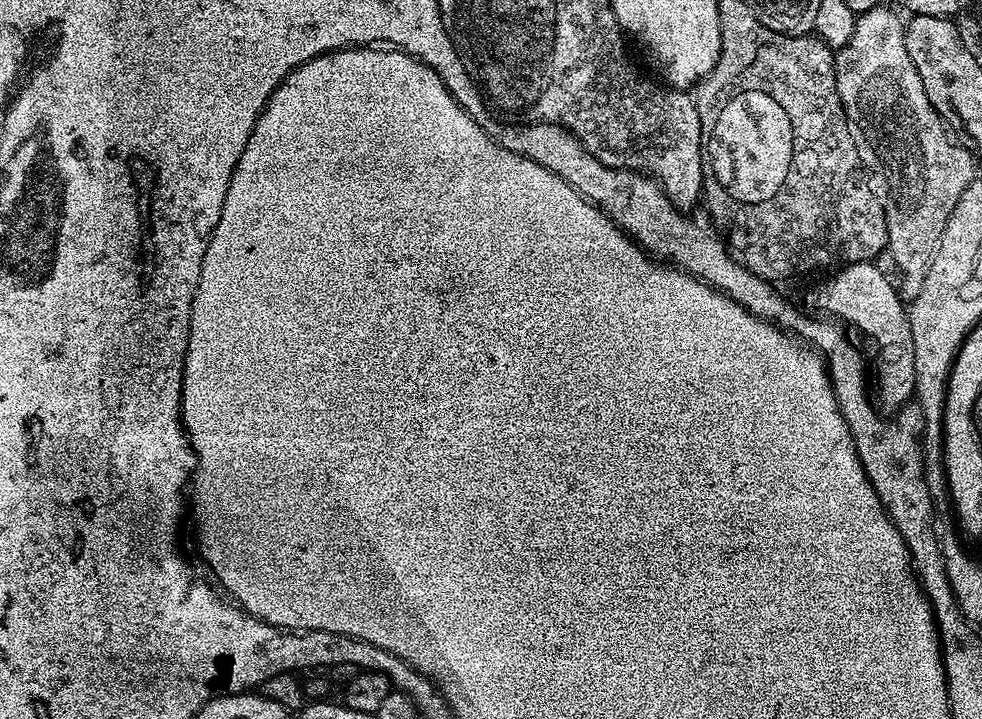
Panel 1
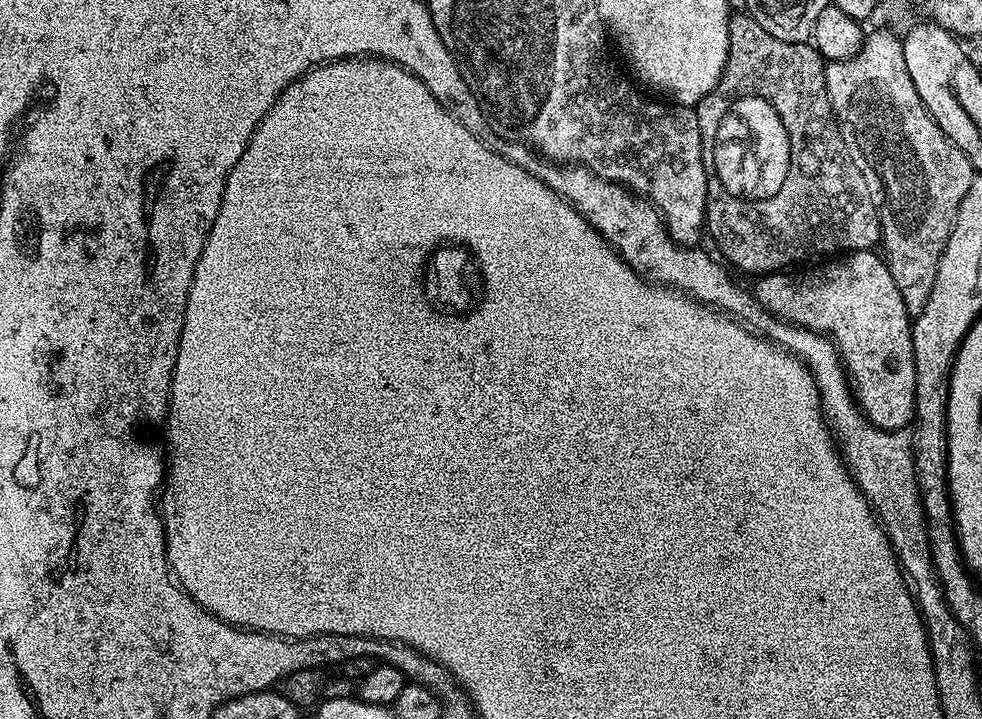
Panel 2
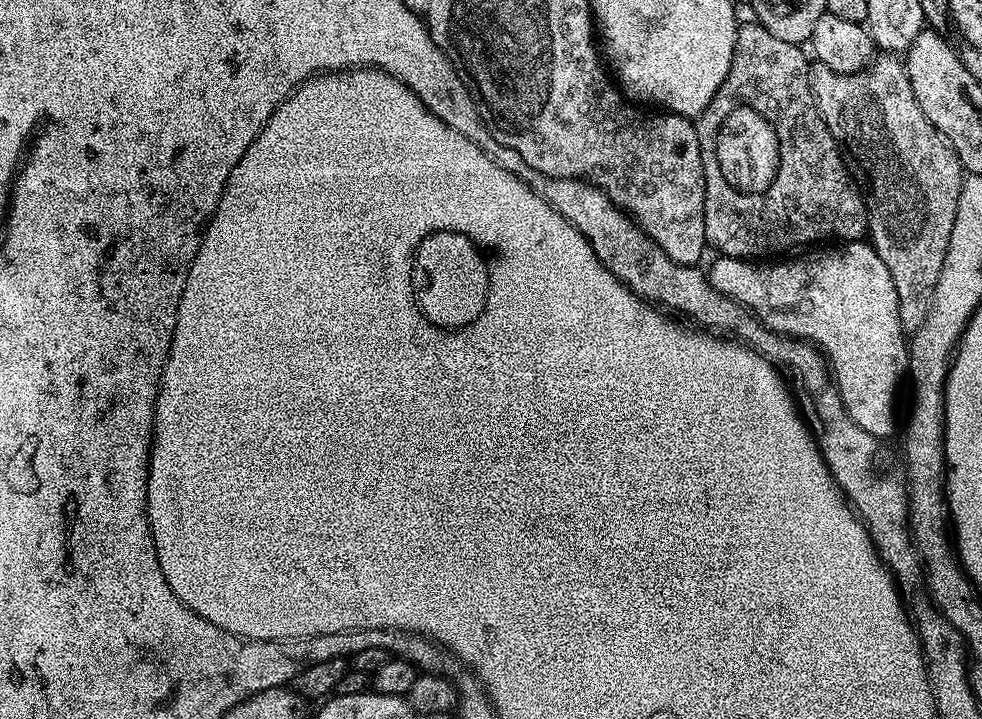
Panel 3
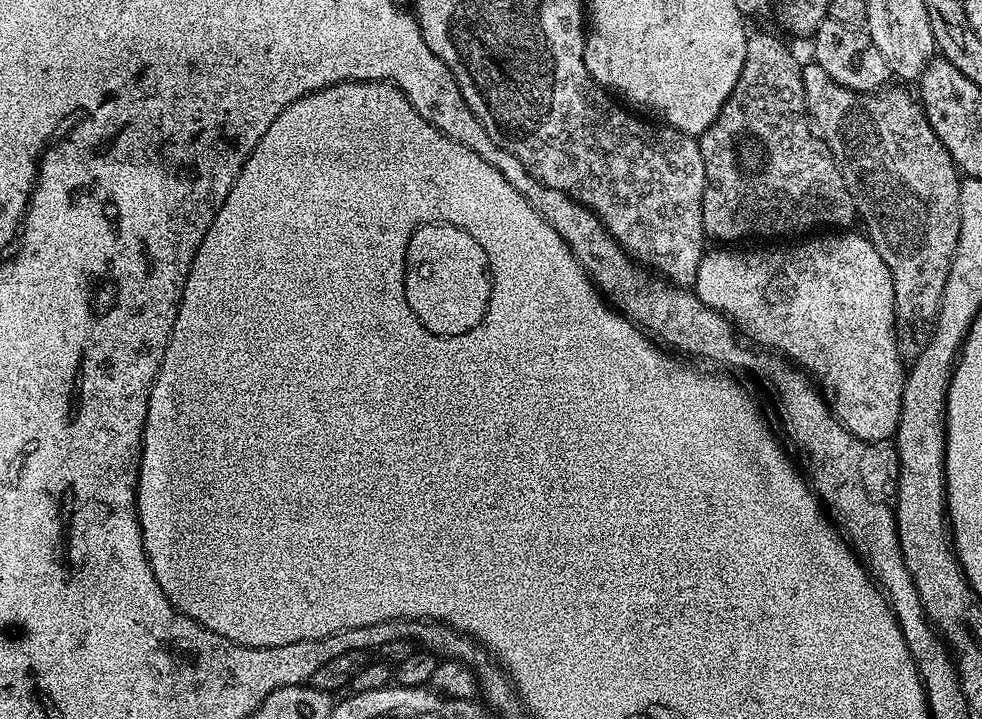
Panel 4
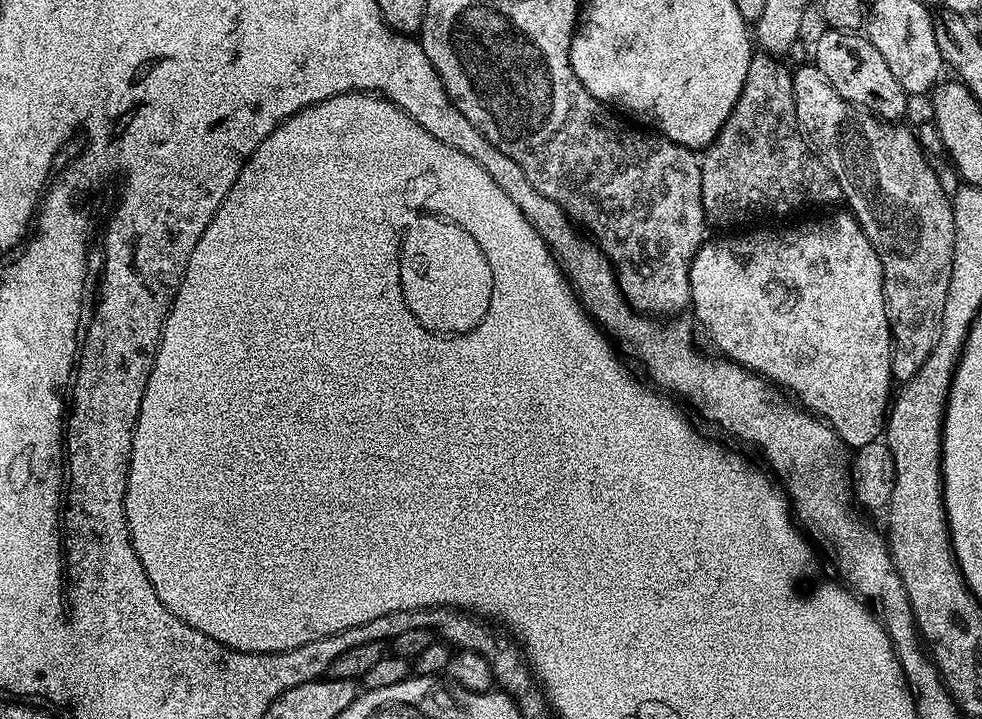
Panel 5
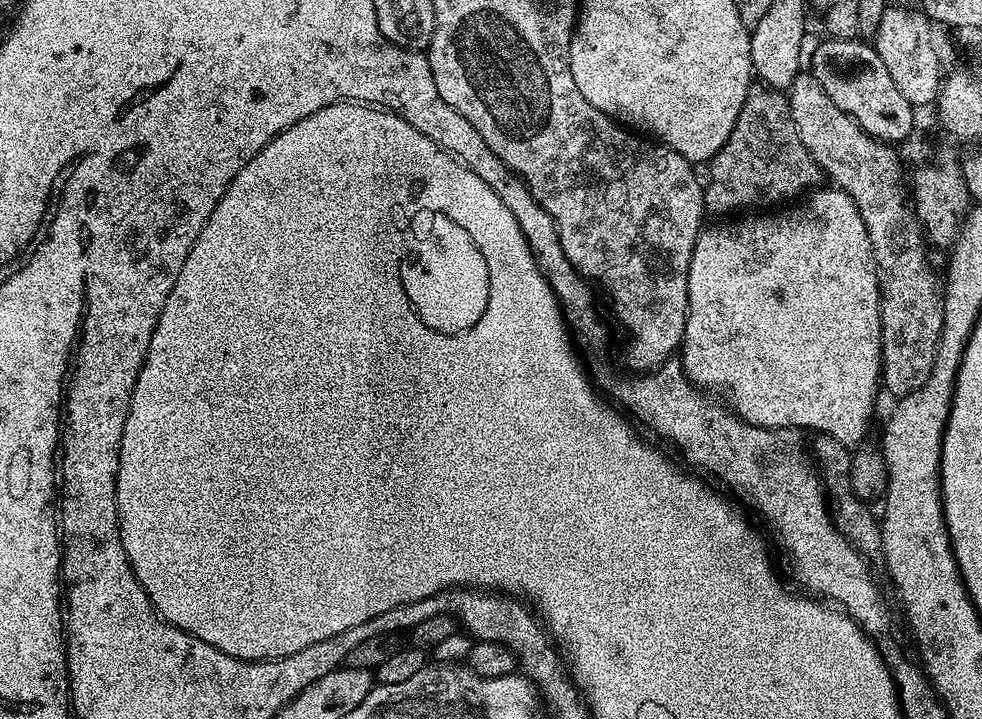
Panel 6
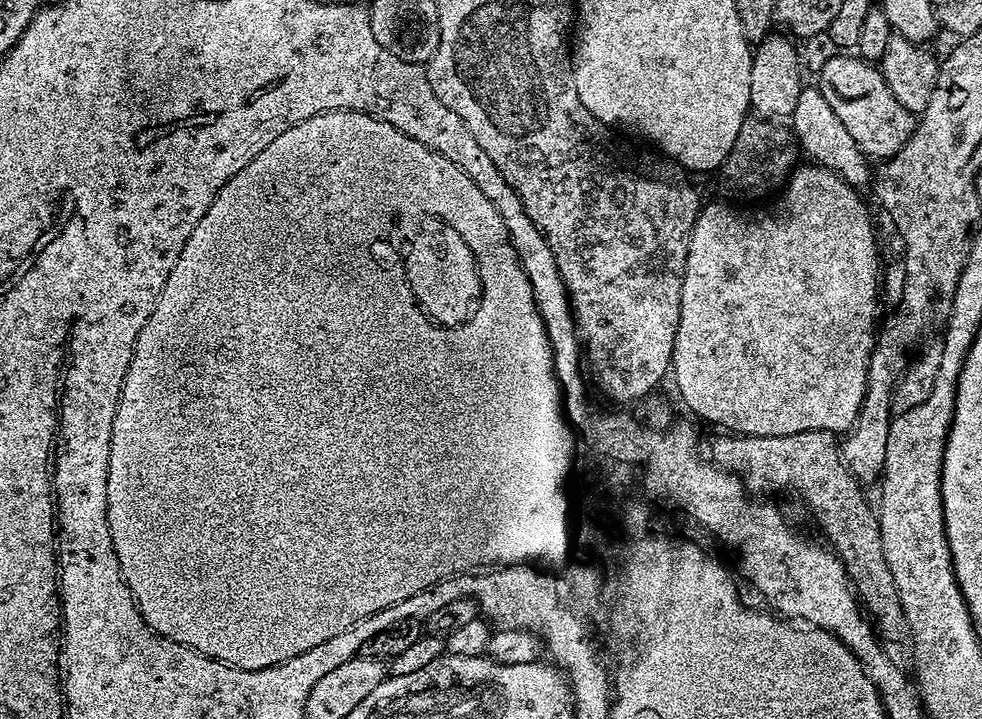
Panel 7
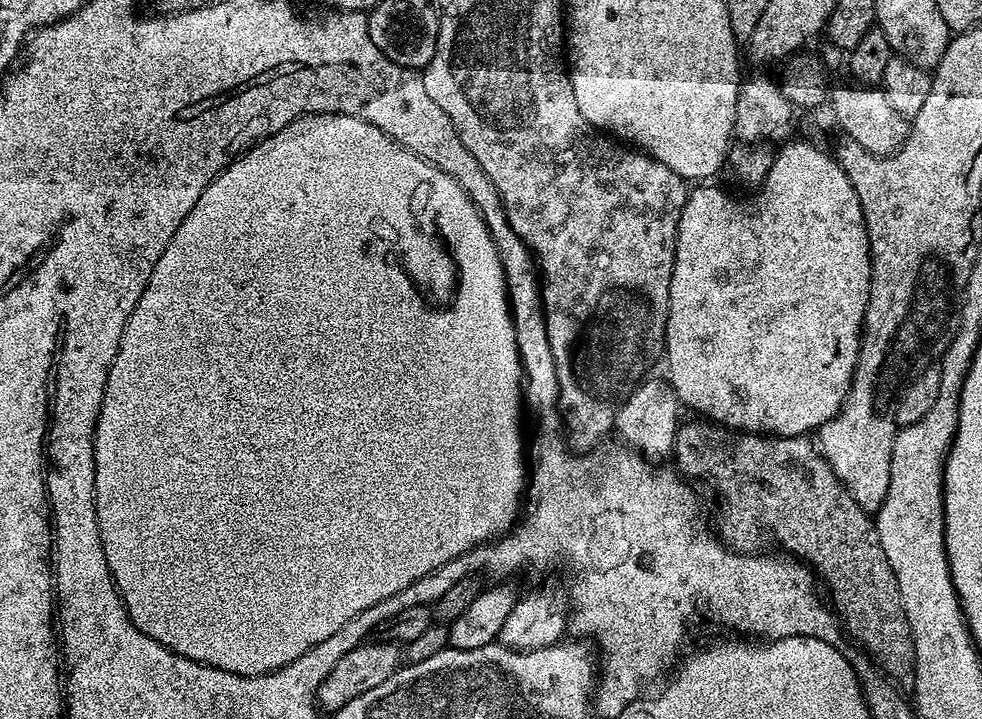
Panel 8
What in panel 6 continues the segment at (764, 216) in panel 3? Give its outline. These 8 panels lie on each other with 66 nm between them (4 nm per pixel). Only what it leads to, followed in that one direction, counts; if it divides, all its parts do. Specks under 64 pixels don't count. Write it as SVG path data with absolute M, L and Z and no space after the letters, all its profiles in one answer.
M756 86L749 91L726 146L718 150L706 171L704 206L709 213L740 214L743 208L768 210L771 204L803 197L822 180L820 167L810 158L806 146L802 146L802 138L798 138L787 95L767 86Z

